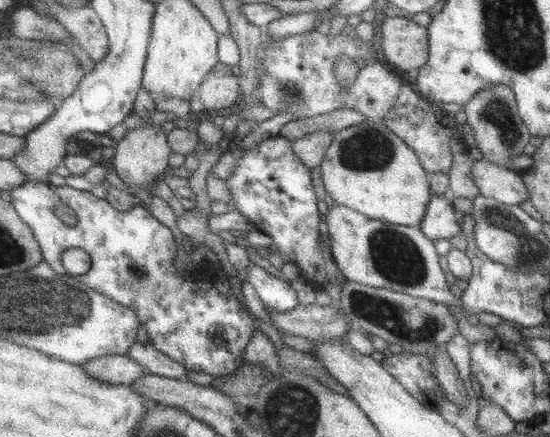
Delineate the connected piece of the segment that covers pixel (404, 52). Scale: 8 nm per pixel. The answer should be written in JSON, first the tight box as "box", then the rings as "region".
{"box":[382,17,429,76],"region":[[[386,17],[382,24],[382,52],[387,64],[411,76],[429,59],[427,29],[411,18]]]}

